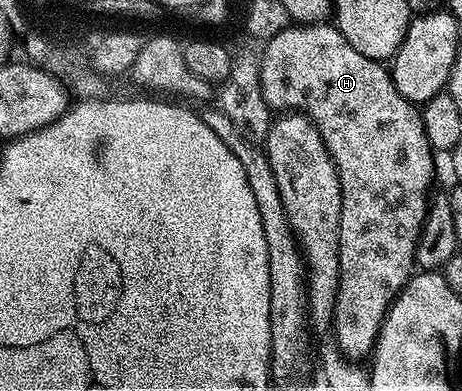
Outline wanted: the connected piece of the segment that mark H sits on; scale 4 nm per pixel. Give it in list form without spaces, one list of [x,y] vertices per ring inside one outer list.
[[[292,23],[284,31],[280,31],[280,35],[276,35],[271,41],[265,42],[261,46],[262,53],[260,52],[260,60],[258,62],[258,70],[260,71],[260,87],[262,88],[262,95],[264,99],[268,102],[271,110],[274,111],[293,111],[296,113],[304,113],[307,117],[313,121],[314,126],[320,131],[320,135],[324,141],[324,147],[328,147],[330,152],[330,157],[334,160],[334,166],[338,172],[338,178],[340,179],[340,191],[342,192],[342,210],[340,211],[340,239],[338,240],[338,294],[334,300],[334,317],[332,320],[332,334],[334,333],[333,340],[338,346],[338,352],[342,354],[343,357],[358,363],[363,359],[369,358],[374,351],[374,344],[378,338],[378,332],[382,326],[382,320],[386,318],[386,313],[390,309],[390,304],[398,298],[398,293],[403,287],[407,285],[410,281],[412,274],[416,269],[416,262],[414,256],[416,255],[416,247],[418,246],[418,236],[422,233],[422,225],[426,222],[426,210],[430,203],[430,198],[432,196],[432,188],[430,189],[430,184],[434,181],[434,157],[436,157],[435,150],[431,149],[428,143],[428,135],[424,135],[424,123],[422,122],[422,114],[420,112],[419,106],[415,105],[414,102],[404,99],[404,95],[400,95],[400,91],[396,91],[394,86],[394,81],[390,77],[390,70],[387,68],[383,62],[373,61],[368,59],[364,55],[360,55],[360,51],[356,51],[356,47],[352,47],[344,39],[344,35],[337,29],[333,24],[330,23]]]

